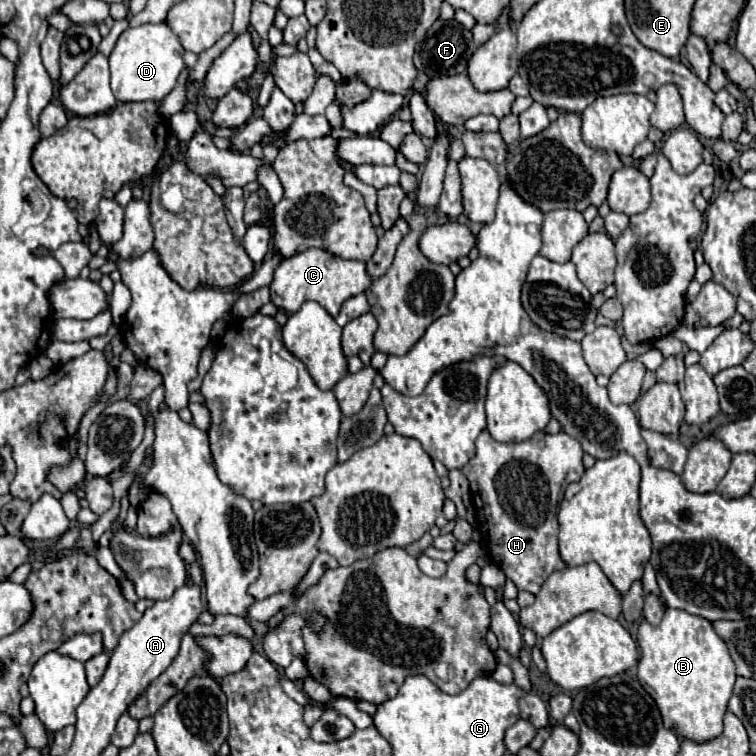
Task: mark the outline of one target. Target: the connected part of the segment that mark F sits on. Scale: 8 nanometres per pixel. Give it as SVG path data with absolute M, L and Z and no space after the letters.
M438 19L430 31L426 33L424 41L420 41L416 45L416 53L414 53L414 65L418 71L424 71L428 77L442 77L442 75L458 75L458 73L466 73L466 65L468 59L472 57L476 45L472 41L472 33L462 27L456 19L444 21Z

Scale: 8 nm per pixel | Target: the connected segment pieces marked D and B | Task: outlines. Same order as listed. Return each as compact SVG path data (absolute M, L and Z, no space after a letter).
M166 23L158 25L140 25L128 27L110 53L110 75L112 75L112 91L118 101L160 101L164 99L178 81L178 75L184 69L184 47L178 37L174 37L172 29Z
M666 609L664 619L658 625L650 625L648 621L640 623L638 647L642 651L642 657L638 661L638 681L642 681L642 687L650 693L650 697L654 697L664 725L672 729L680 739L710 741L718 737L722 733L722 717L726 713L728 699L736 681L736 669L728 645L714 631L712 623L682 609Z

